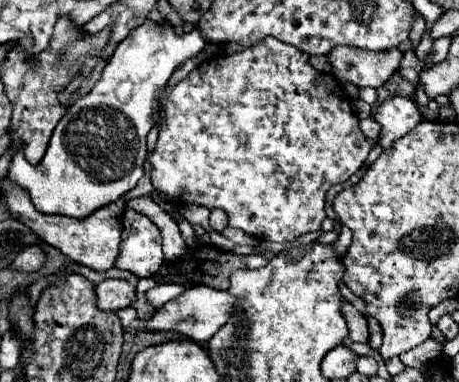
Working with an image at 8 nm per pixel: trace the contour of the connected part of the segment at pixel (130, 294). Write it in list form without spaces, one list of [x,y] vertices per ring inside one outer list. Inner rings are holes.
[[[105,279],[95,285],[95,293],[101,311],[119,311],[131,307],[137,299],[135,287],[123,279]]]

